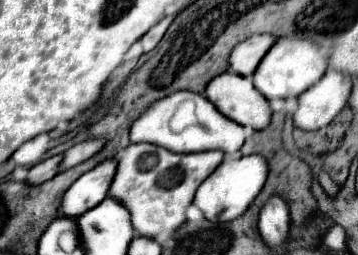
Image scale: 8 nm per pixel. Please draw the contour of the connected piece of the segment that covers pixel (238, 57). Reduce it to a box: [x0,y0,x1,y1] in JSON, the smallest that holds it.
[229,34,275,76]

